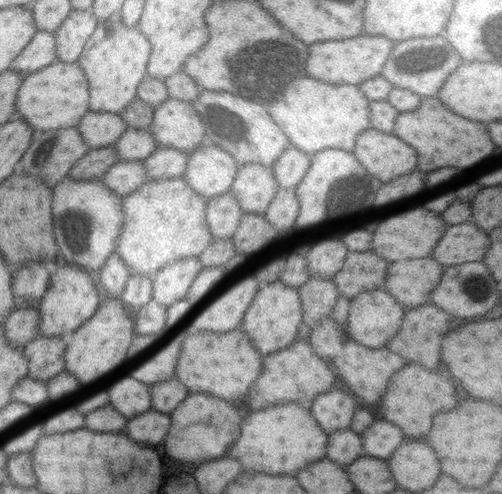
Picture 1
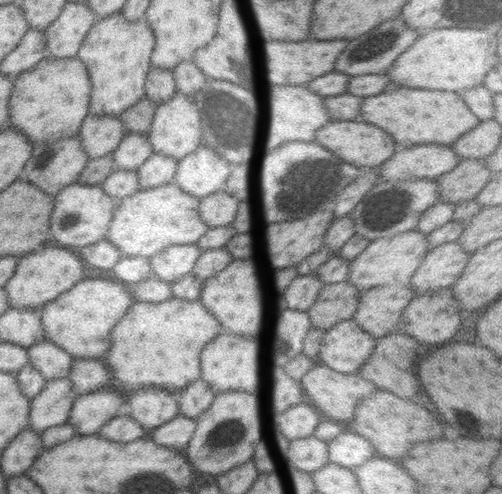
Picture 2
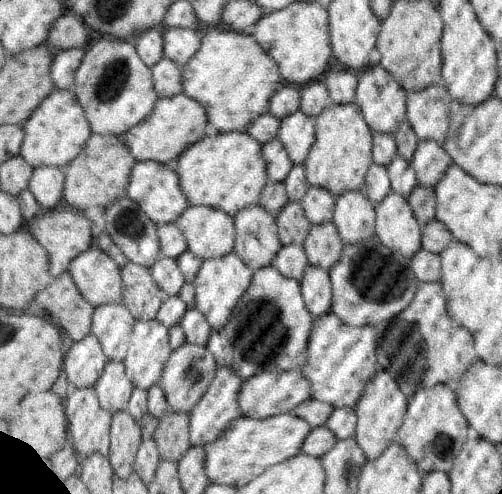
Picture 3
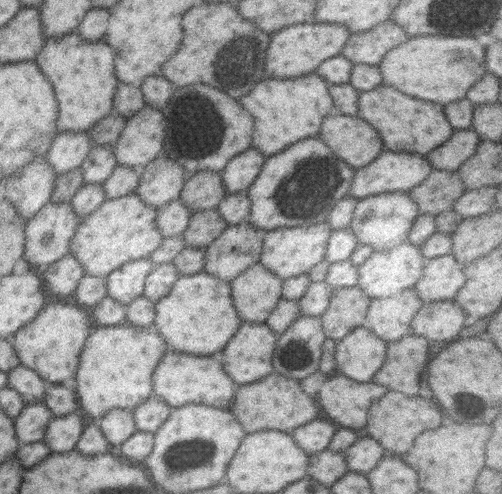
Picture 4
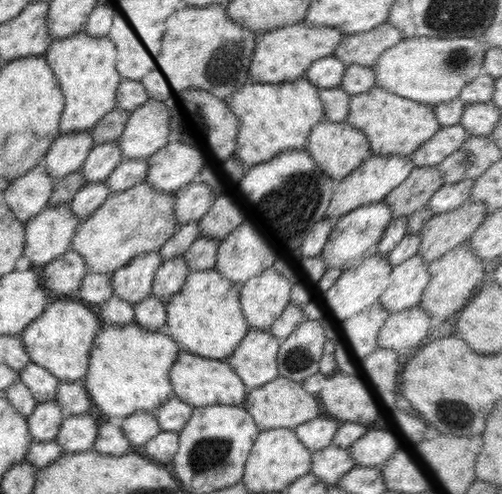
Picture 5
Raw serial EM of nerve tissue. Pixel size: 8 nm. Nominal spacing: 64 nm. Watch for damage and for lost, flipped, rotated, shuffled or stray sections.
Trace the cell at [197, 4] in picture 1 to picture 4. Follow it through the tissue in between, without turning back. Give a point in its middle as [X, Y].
[145, 28]

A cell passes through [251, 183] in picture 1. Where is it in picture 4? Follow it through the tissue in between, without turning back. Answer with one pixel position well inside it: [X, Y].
[202, 192]

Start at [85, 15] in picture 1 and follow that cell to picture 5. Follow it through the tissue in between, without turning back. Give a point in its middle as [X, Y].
[25, 36]

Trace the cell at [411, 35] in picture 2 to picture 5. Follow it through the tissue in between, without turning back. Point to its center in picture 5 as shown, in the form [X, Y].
[361, 50]

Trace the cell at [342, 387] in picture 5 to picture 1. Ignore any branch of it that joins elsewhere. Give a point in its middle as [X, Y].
[365, 373]

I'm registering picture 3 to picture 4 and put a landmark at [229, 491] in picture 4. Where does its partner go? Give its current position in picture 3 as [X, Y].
[59, 85]

